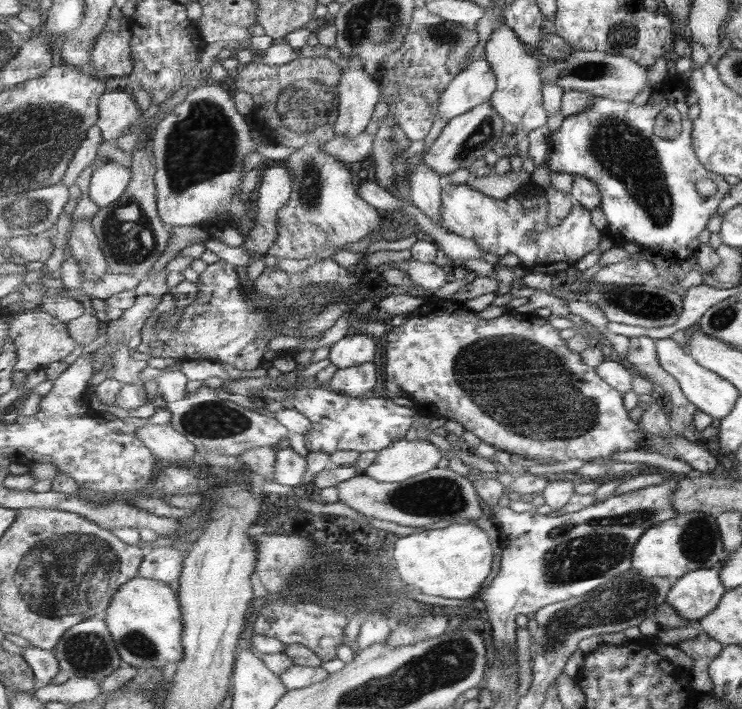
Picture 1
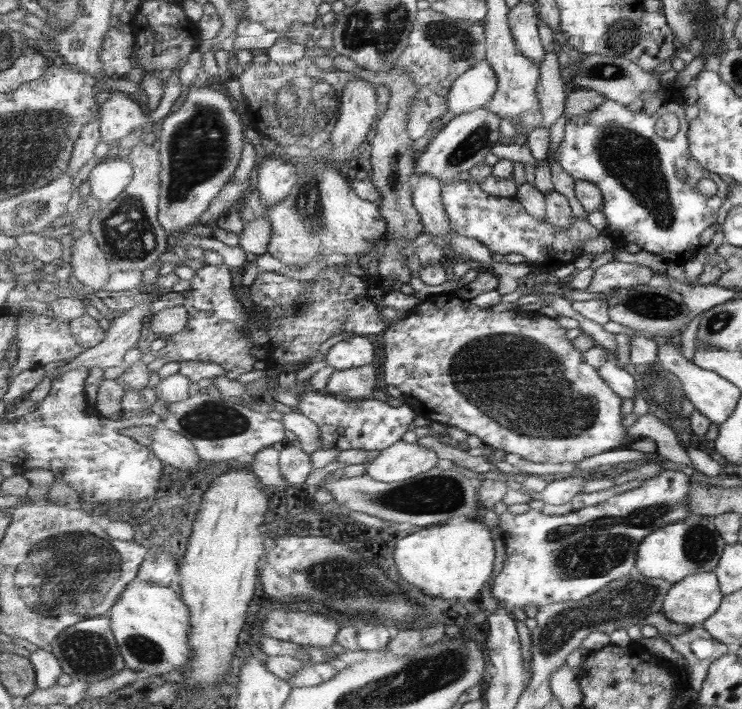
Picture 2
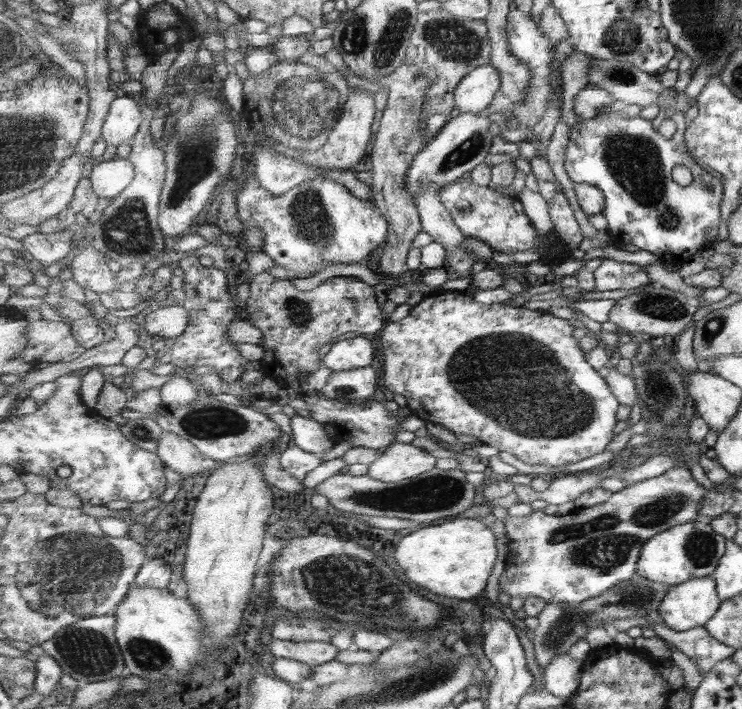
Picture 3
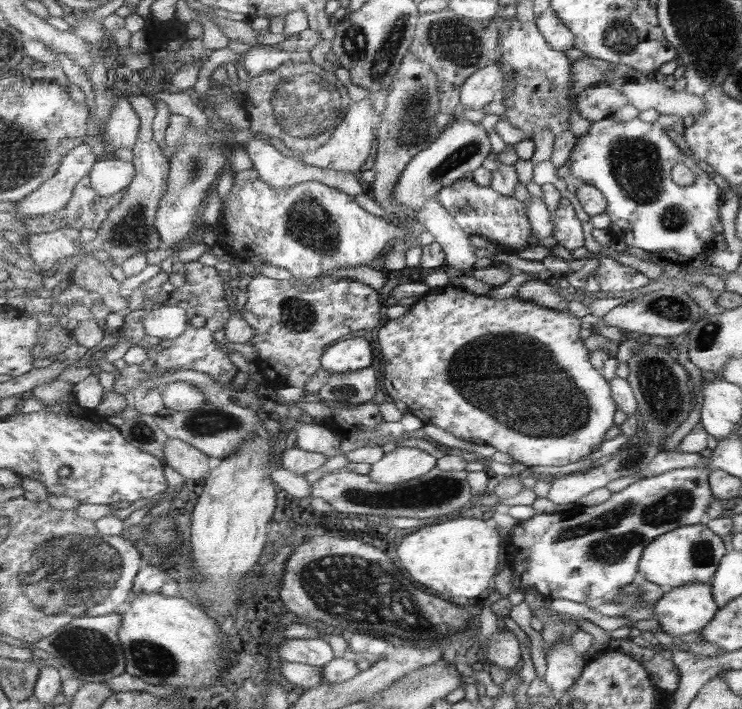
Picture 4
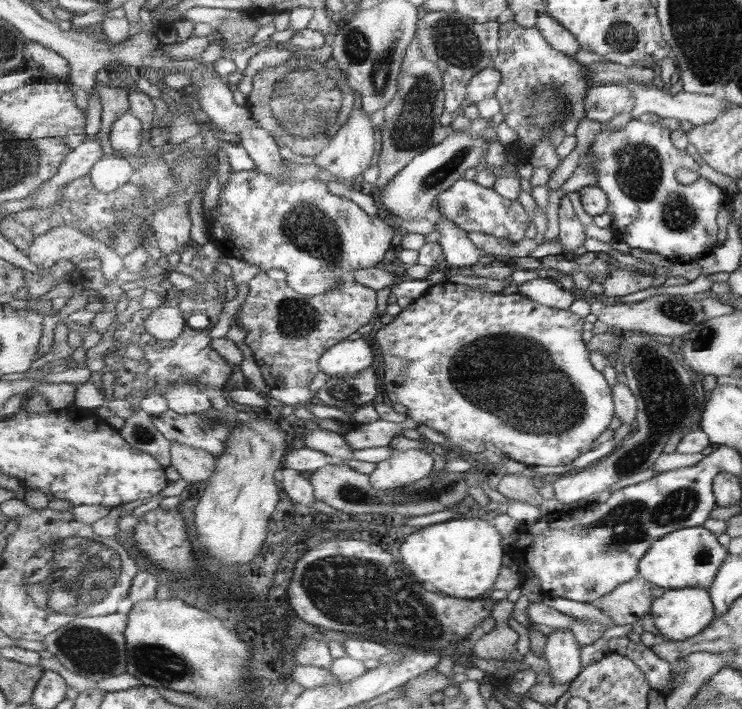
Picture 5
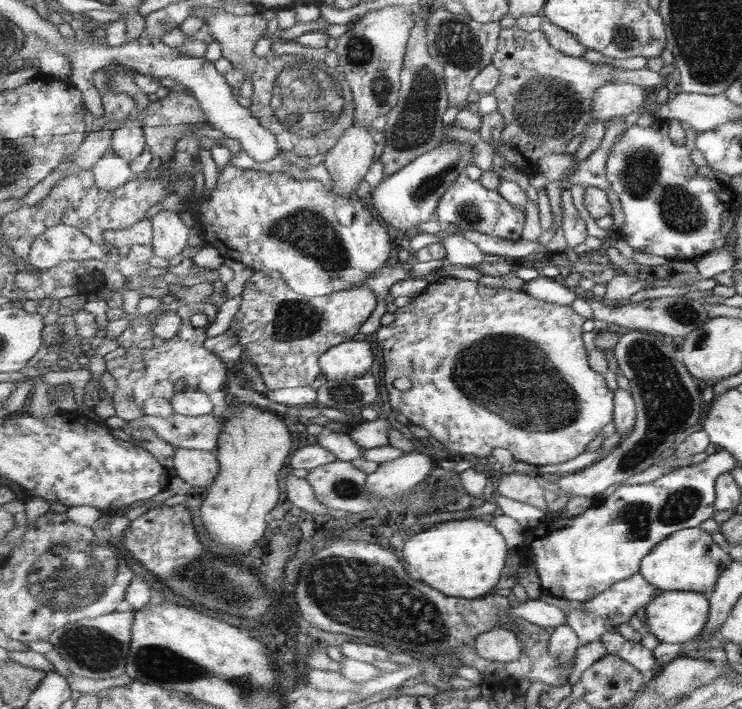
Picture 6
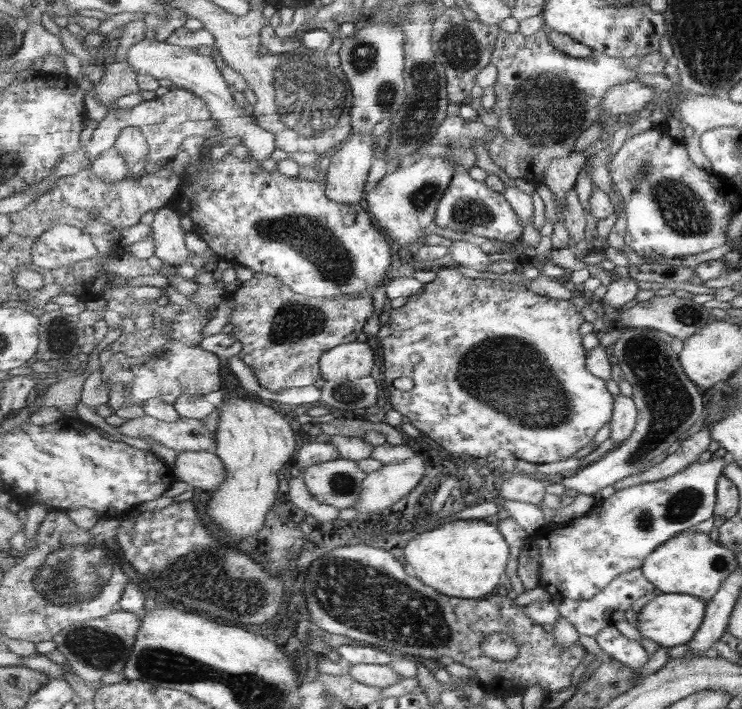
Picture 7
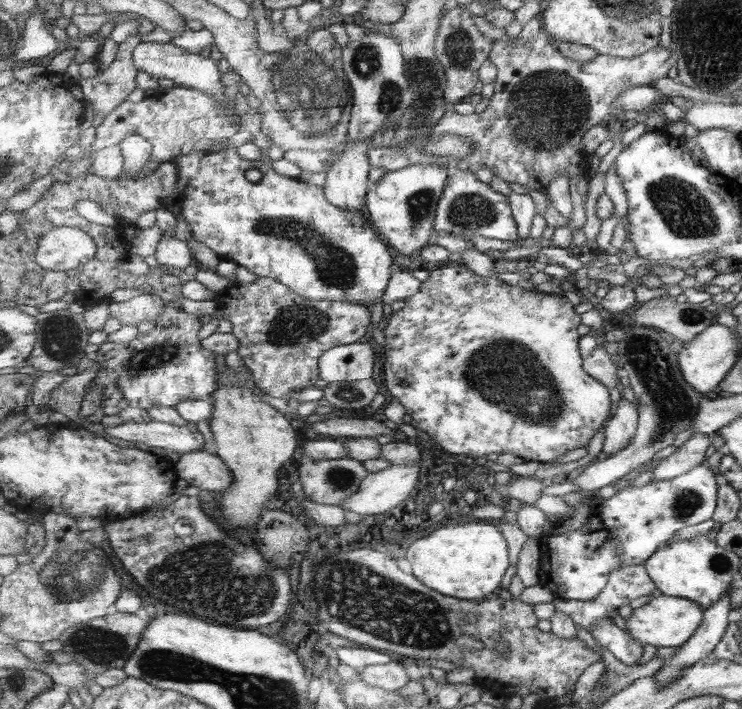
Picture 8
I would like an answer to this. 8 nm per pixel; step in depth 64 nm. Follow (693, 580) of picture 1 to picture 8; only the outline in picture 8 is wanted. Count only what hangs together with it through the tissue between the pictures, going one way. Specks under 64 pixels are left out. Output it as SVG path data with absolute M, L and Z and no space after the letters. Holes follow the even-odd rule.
M657 593L644 606L637 607L627 620L625 630L641 643L655 647L680 647L697 632L704 621L705 609L699 603L683 597L672 597Z

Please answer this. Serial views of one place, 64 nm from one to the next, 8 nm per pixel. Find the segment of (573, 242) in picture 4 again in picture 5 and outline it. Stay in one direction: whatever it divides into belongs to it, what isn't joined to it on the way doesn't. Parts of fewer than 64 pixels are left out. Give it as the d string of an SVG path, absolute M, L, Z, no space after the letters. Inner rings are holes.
M567 196L560 200L558 215L560 217L560 234L557 238L563 242L565 250L573 254L587 240L585 224L577 218L577 214L573 210L573 204L571 204L571 200Z

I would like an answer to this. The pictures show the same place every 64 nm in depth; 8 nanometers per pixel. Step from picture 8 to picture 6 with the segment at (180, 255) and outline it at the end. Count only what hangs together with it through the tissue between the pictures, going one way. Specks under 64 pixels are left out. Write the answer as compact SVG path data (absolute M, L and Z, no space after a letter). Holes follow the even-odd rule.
M165 210L151 219L154 229L154 254L166 261L189 252L192 230L185 222L182 224L179 213L175 210Z

